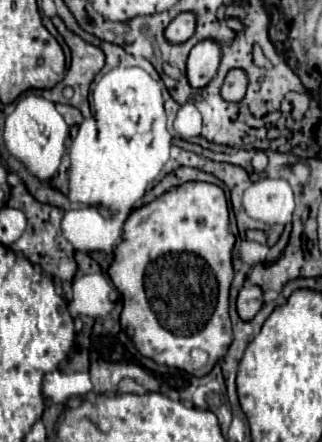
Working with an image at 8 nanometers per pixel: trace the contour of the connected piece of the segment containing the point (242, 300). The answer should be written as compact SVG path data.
M246 281L244 287L240 289L238 301L236 301L236 311L238 311L240 319L242 321L250 321L260 311L262 305L264 305L262 289L258 285L252 285L252 283Z

